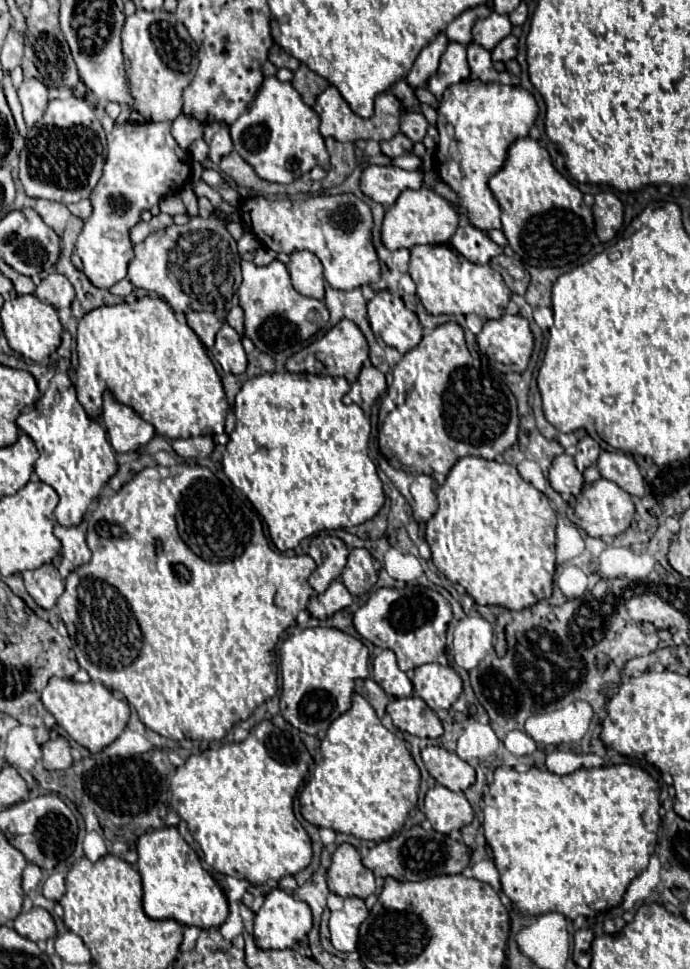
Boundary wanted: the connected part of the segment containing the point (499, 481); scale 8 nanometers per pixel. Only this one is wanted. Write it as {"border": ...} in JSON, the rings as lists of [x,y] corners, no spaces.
{"border":[[[464,457],[452,467],[436,495],[440,507],[426,523],[426,541],[432,549],[432,563],[440,573],[452,583],[460,583],[478,605],[500,605],[520,611],[552,595],[552,577],[556,571],[556,513],[548,497],[524,481],[514,465],[482,457]]]}

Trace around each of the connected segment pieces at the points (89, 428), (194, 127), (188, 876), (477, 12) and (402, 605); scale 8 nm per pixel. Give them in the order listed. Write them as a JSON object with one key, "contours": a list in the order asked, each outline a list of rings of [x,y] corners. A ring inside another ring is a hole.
{"contours":[[[[64,331],[62,345],[58,349],[58,367],[54,377],[50,379],[48,389],[42,393],[36,405],[32,405],[32,409],[24,411],[16,419],[18,427],[34,439],[36,449],[40,453],[34,467],[36,475],[44,483],[52,485],[60,495],[60,503],[54,509],[54,517],[64,527],[72,527],[82,521],[86,507],[92,503],[92,499],[100,493],[100,489],[118,469],[116,451],[108,443],[102,423],[88,417],[88,413],[76,399],[76,389],[68,374],[72,343],[70,333]]],[[[182,113],[172,121],[172,135],[182,149],[186,149],[192,141],[200,139],[202,131],[204,131],[204,125],[198,123],[198,119],[194,119],[190,115]]],[[[162,827],[146,831],[136,843],[136,869],[144,885],[144,911],[152,919],[174,919],[182,925],[196,925],[202,929],[220,927],[228,917],[228,903],[214,881],[214,877],[202,869],[202,863],[194,849],[184,841],[178,827]]],[[[480,5],[474,9],[464,11],[462,15],[458,15],[448,27],[446,27],[446,37],[448,41],[456,41],[462,45],[468,45],[472,41],[472,27],[478,19],[484,19],[486,15],[490,15],[490,9]]],[[[416,585],[416,591],[406,589],[378,589],[370,599],[354,613],[356,631],[372,641],[372,635],[378,635],[378,641],[384,649],[396,653],[398,665],[402,671],[416,669],[424,663],[434,663],[444,654],[446,647],[446,627],[452,621],[450,603],[428,587]]]]}

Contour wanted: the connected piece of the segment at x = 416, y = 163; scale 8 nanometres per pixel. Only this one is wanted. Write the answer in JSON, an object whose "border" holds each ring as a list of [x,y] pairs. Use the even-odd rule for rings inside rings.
{"border":[[[408,153],[408,155],[402,155],[400,157],[394,158],[392,161],[396,167],[400,167],[405,170],[420,170],[422,167],[421,158],[417,157],[412,153]]]}

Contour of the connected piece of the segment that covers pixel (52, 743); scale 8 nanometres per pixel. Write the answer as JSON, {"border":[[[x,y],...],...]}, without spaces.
{"border":[[[54,737],[48,739],[42,745],[42,761],[48,771],[52,769],[68,769],[72,765],[72,755],[70,755],[70,745],[64,737]]]}

